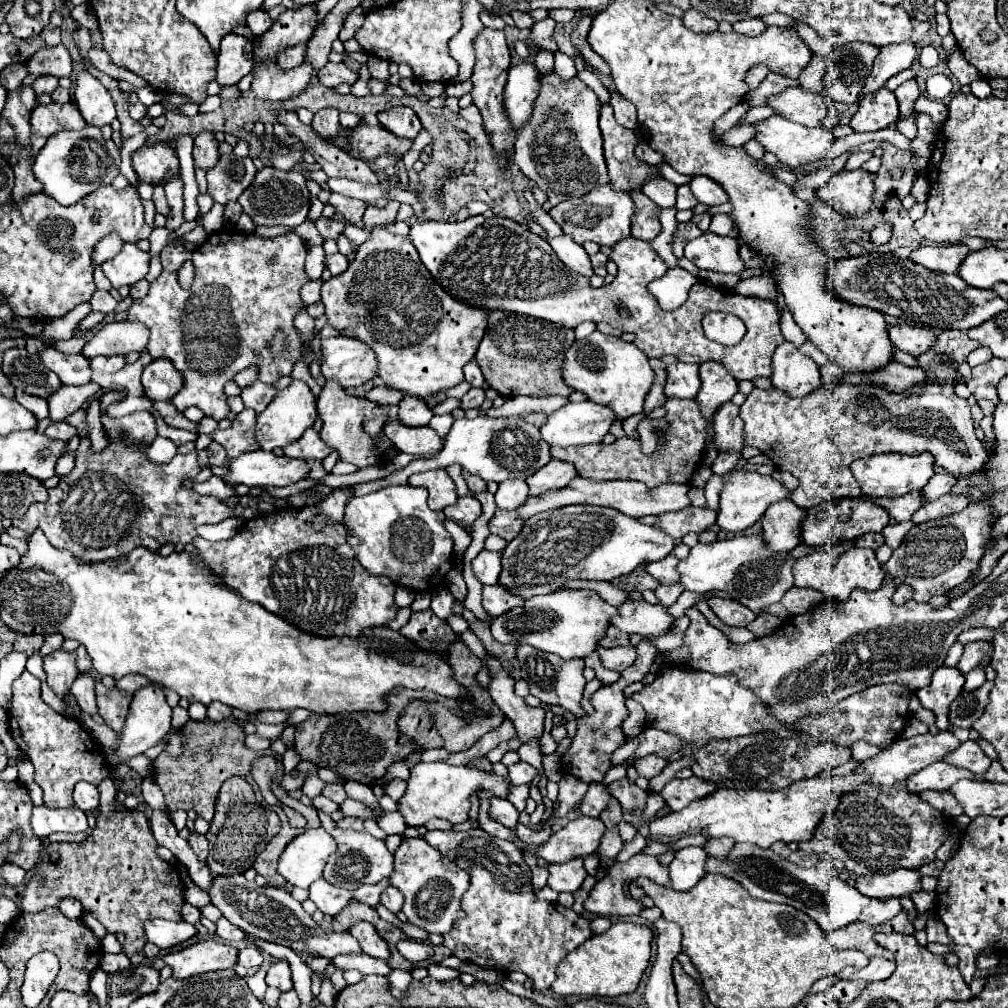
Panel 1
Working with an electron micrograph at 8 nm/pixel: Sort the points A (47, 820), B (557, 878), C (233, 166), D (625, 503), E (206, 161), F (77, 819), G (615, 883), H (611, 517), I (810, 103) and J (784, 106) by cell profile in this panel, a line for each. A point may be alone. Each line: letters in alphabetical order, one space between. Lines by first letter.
A F
B
C
D
E
G
H
I J

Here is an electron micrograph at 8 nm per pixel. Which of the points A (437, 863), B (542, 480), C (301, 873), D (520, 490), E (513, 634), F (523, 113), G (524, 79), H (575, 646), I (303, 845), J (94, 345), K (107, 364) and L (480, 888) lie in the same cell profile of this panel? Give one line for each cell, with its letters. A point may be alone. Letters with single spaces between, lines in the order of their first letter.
A
B
C I
D
E H
F G
J
K
L

